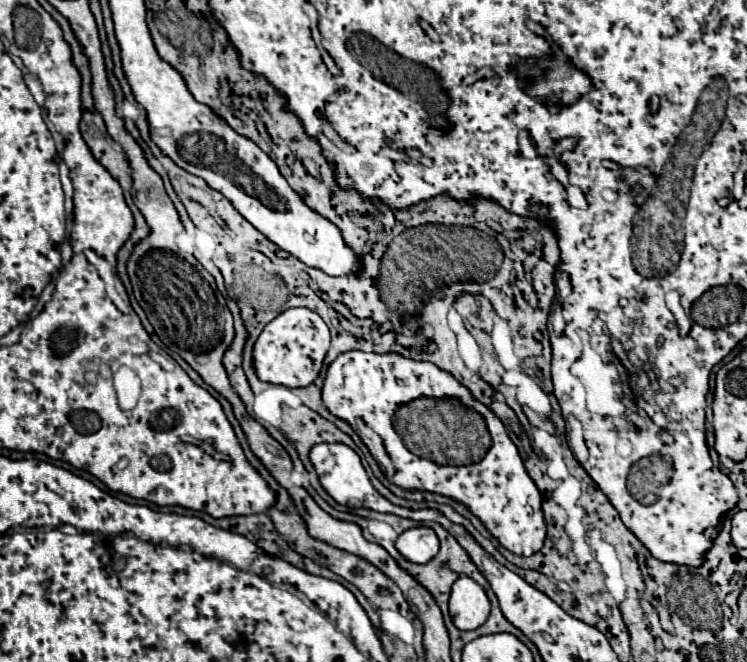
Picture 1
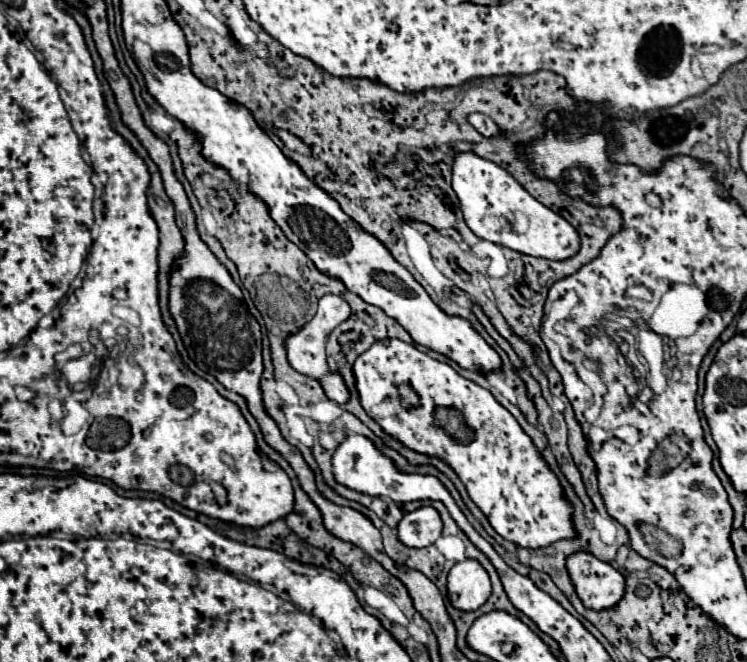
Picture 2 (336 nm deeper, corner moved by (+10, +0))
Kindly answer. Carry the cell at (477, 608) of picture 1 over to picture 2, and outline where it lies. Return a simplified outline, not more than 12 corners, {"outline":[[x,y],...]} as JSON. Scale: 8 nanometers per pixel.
{"outline":[[478,561],[450,569],[448,599],[460,611],[488,601],[490,577]]}

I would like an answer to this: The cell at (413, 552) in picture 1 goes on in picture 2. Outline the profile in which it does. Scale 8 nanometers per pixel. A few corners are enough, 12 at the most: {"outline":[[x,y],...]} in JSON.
{"outline":[[434,507],[406,513],[398,539],[406,547],[428,547],[442,533]]}

